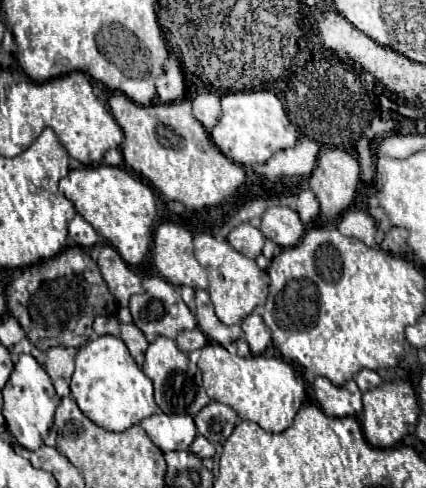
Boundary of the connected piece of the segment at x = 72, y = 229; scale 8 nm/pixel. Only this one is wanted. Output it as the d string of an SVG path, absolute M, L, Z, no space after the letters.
M76 214L74 220L68 224L68 236L82 248L92 248L98 242L98 234L80 214Z

